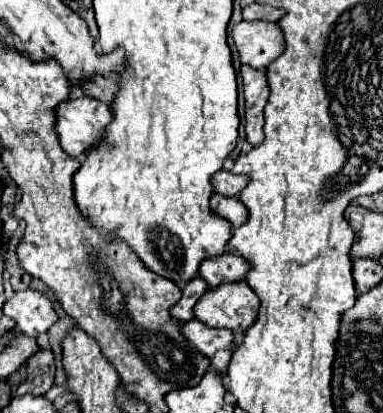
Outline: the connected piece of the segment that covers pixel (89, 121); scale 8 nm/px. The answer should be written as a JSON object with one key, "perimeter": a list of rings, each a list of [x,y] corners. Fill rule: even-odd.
{"perimeter":[[[78,97],[60,103],[54,111],[56,133],[62,149],[72,157],[84,157],[86,149],[92,147],[110,123],[110,107],[94,97]]]}

